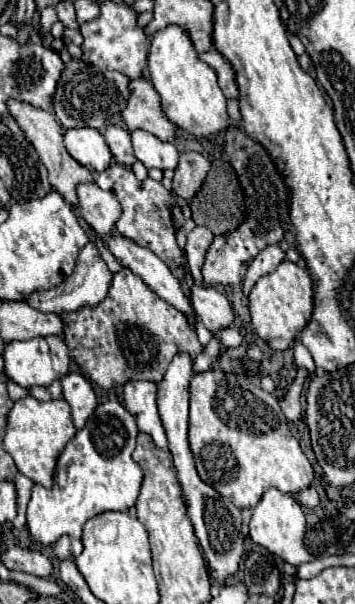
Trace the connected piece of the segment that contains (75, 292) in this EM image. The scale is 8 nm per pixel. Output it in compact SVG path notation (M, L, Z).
M88 242L88 246L80 252L76 268L70 274L70 278L66 278L58 286L52 286L50 290L36 290L34 294L30 294L30 298L26 302L32 308L44 308L44 312L56 312L56 314L74 312L74 310L82 310L82 308L88 308L88 306L94 308L106 298L106 294L110 290L110 282L112 282L112 272L108 270L104 258L100 256L96 244Z

